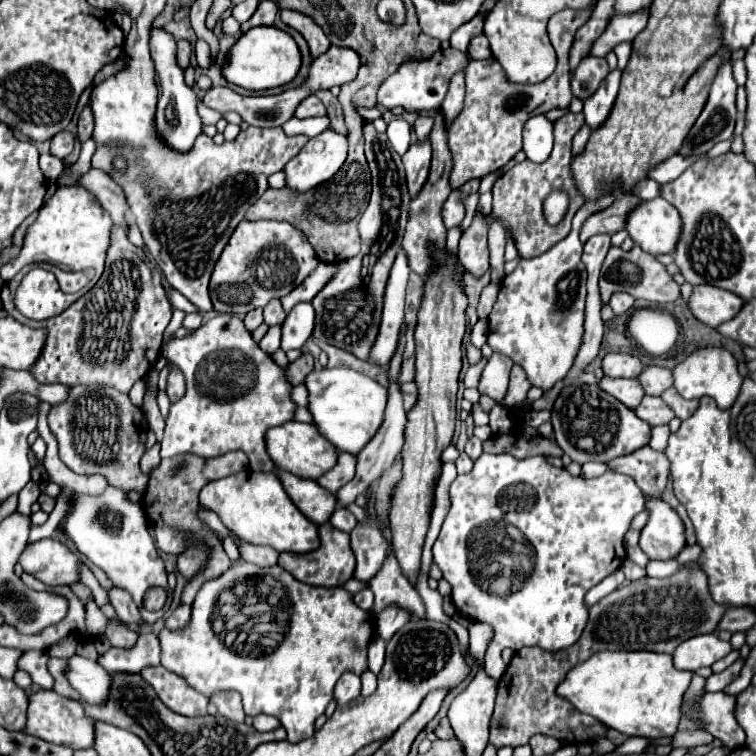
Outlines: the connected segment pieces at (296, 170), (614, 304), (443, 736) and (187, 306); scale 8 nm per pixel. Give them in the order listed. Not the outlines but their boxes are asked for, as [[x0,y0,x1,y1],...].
[[285,129,347,193],[609,291,635,315],[434,718,455,740],[169,287,197,313]]

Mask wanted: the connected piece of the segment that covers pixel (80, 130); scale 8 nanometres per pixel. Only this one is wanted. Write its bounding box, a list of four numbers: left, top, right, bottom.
[77,105,93,143]

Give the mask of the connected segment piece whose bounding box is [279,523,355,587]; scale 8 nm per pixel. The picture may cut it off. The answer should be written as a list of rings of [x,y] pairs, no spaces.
[[[329,523],[319,525],[319,537],[321,537],[321,547],[307,553],[307,555],[295,555],[295,553],[281,553],[279,565],[287,569],[295,579],[307,583],[307,585],[317,585],[317,587],[339,587],[345,585],[349,579],[353,579],[355,571],[355,553],[351,551],[349,543],[349,533],[339,531],[331,527]]]

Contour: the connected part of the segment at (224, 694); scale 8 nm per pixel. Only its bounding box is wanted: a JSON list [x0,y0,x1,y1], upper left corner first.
[209,691,245,723]

